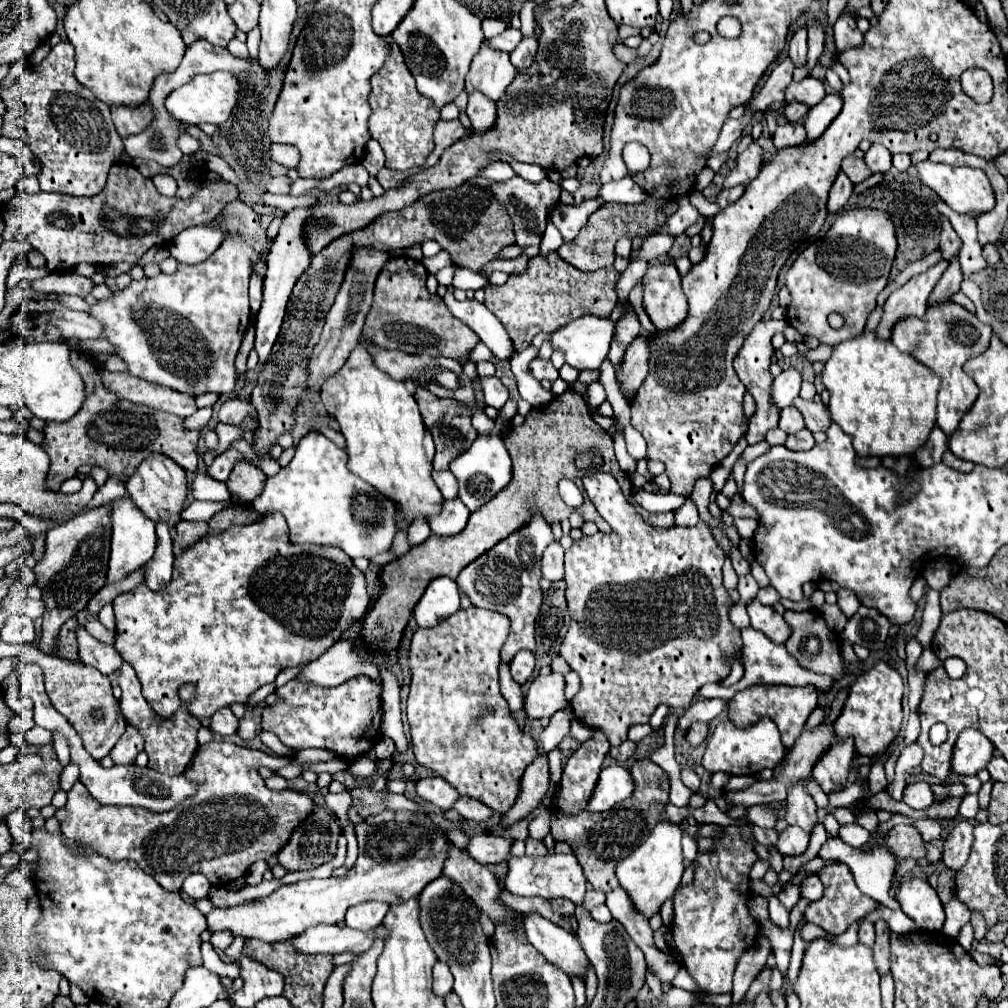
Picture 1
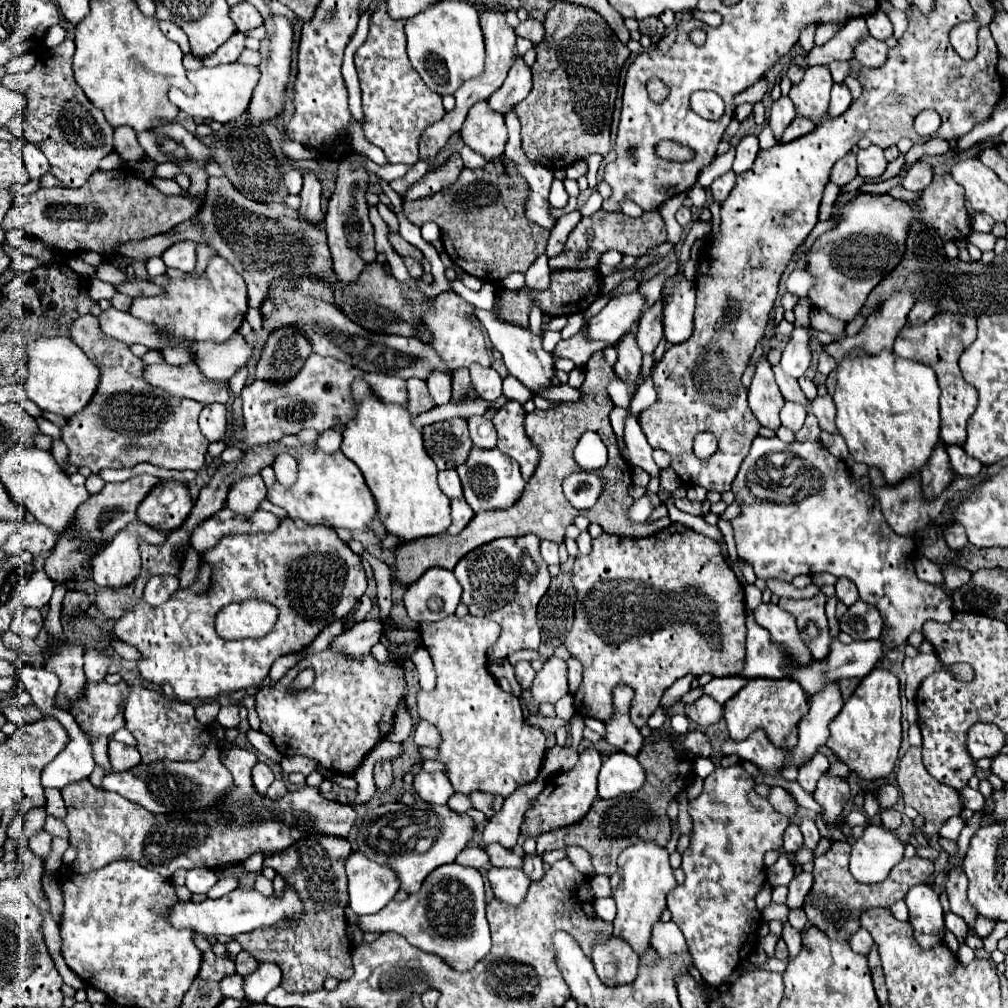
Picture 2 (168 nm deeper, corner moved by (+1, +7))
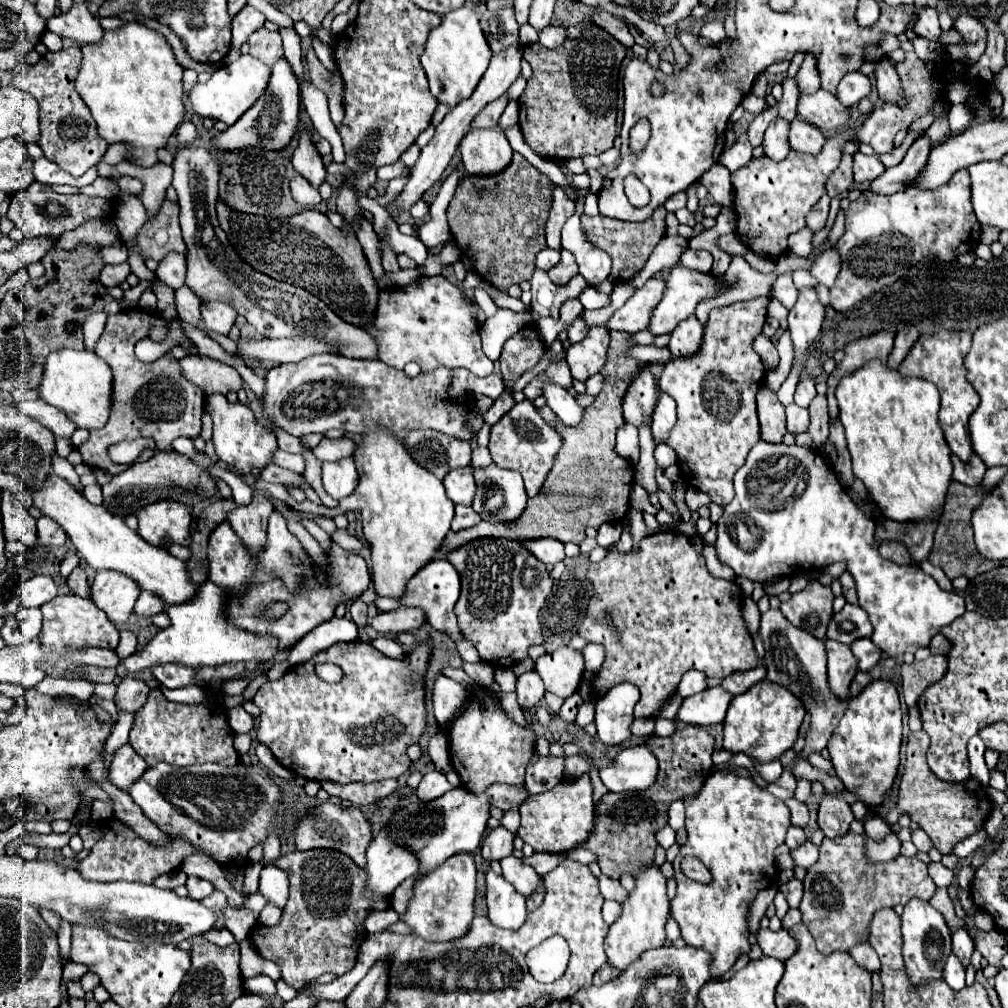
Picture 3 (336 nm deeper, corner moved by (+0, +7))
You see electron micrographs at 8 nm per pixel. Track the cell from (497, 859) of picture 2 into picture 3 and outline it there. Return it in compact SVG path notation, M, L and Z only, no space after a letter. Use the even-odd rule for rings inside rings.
M506 856L500 860L500 866L502 866L502 874L508 882L514 884L514 888L524 894L524 896L530 896L536 886L538 886L538 874L534 872L532 866L524 864L522 860L514 858L514 856Z

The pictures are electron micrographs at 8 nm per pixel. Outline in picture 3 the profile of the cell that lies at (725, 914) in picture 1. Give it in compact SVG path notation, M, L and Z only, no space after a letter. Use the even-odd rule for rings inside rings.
M732 772L710 774L698 796L684 798L684 806L688 840L672 862L678 892L670 902L670 914L676 918L688 946L710 952L712 978L720 978L741 955L750 952L750 904L756 900L758 892L770 884L768 878L778 874L774 850L784 844L790 826L790 810L754 780L740 778ZM684 856L698 858L710 870L712 882L702 884L686 878L680 868Z

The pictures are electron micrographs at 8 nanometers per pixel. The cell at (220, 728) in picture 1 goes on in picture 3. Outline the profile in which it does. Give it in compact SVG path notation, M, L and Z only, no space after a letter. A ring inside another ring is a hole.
M236 706L236 708L228 710L228 724L236 734L250 732L254 726L254 718L242 706Z

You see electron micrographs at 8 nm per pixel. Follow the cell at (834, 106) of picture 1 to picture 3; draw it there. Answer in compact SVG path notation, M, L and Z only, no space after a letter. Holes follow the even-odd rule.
M850 72L840 80L836 98L846 108L852 108L854 104L858 104L858 100L868 96L868 92L870 92L870 80L860 72Z

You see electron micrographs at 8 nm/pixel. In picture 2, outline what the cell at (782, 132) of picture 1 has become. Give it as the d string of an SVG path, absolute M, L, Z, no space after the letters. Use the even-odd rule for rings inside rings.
M797 116L797 118L787 126L787 132L783 132L783 140L781 140L781 142L785 142L785 144L787 144L787 142L793 142L793 140L809 134L813 128L815 128L815 122L807 120L807 118L803 118L803 116Z

